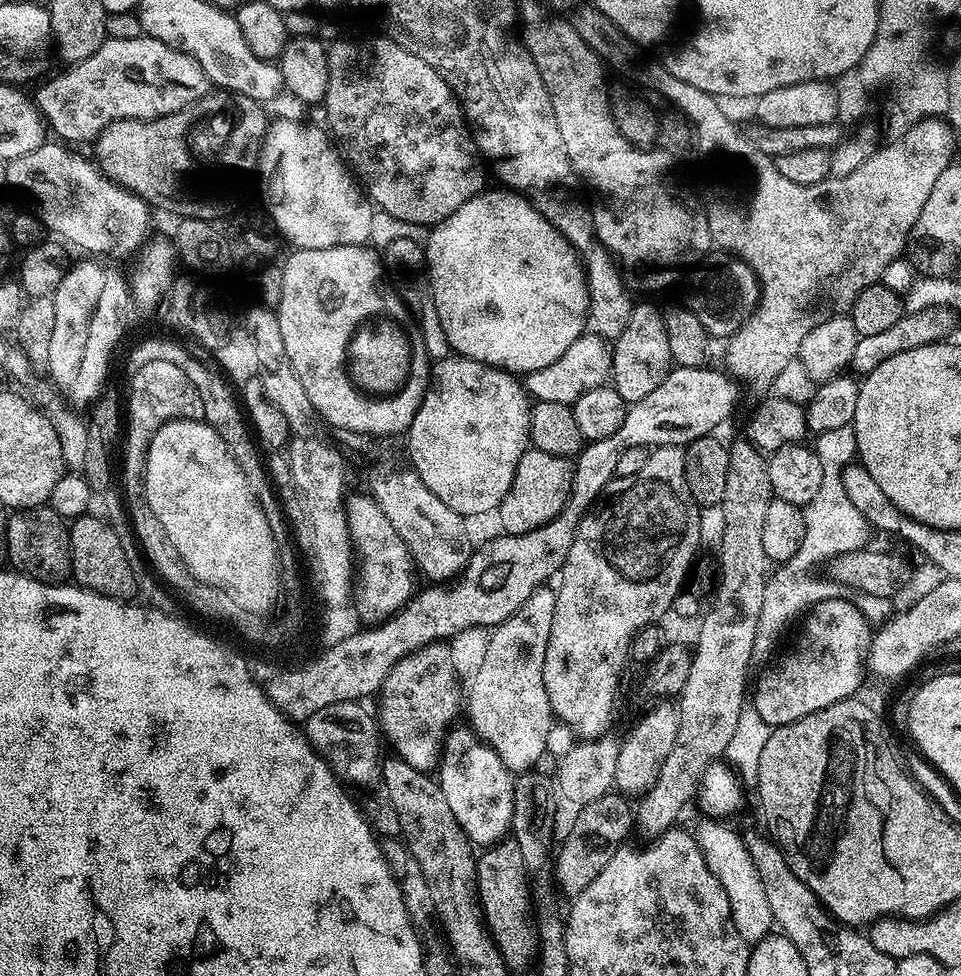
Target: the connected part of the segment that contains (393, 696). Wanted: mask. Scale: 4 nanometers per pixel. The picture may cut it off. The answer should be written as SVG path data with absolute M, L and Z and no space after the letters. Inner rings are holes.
M429 646L400 660L384 680L384 687L378 696L379 700L378 724L387 743L388 740L392 743L395 755L410 762L410 766L414 766L414 770L431 773L440 763L444 751L444 738L454 724L452 719L459 712L461 715L462 712L462 684L457 679L454 666L451 664L449 649L444 646Z

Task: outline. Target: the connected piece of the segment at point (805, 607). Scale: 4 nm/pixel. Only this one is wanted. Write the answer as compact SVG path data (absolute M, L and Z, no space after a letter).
M850 426L842 430L826 430L819 433L815 440L814 449L821 459L822 466L821 489L804 508L806 538L802 538L798 554L794 554L794 558L779 565L766 582L766 591L762 593L762 618L758 618L758 634L754 634L752 651L757 661L771 658L772 651L780 640L780 631L787 626L788 620L807 613L823 600L835 600L841 595L841 585L835 579L823 580L822 577L816 576L816 567L826 563L827 560L835 561L848 553L859 552L869 547L869 524L858 512L857 507L850 502L846 487L843 486L844 468L857 459L854 430Z

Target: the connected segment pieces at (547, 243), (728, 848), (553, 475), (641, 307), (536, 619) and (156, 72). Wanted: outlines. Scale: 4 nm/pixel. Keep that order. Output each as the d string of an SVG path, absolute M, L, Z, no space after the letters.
M485 190L471 196L465 204L458 206L458 210L454 210L454 214L450 214L450 218L446 218L429 231L432 233L428 236L428 244L426 240L423 245L426 273L428 272L428 284L432 287L430 295L434 310L438 310L438 322L442 322L442 330L446 330L446 342L455 355L488 364L492 368L500 368L503 372L527 374L542 370L542 366L550 366L550 362L558 362L558 358L566 354L566 349L579 336L585 335L588 323L588 277L585 265L580 265L581 257L571 242L533 206L527 195L515 190L499 191Z
M707 821L704 830L696 830L695 837L702 854L706 858L706 866L722 882L722 890L726 890L726 898L730 898L730 910L734 918L734 926L738 934L749 946L755 946L765 936L773 931L774 921L770 902L766 902L766 890L762 890L762 882L754 864L750 862L750 854L744 846L743 837L732 828L727 828L727 823Z
M529 447L518 462L518 470L514 470L514 482L510 482L506 498L502 498L500 503L498 517L504 527L501 529L509 536L526 534L554 519L572 494L573 467L569 457L546 454L546 450Z
M633 303L630 322L626 322L626 330L618 334L611 345L612 374L610 382L622 394L625 405L646 398L646 394L658 390L659 384L667 378L674 365L670 354L670 341L666 338L663 311L652 304Z
M545 586L536 588L534 594L530 594L530 598L526 598L526 602L522 602L522 606L518 606L518 610L510 618L506 618L506 622L496 625L491 629L489 645L486 651L486 658L483 659L483 665L479 669L479 673L475 677L472 684L466 688L466 716L470 721L470 726L473 731L480 735L482 740L487 741L491 748L498 754L498 758L502 758L502 762L507 766L509 772L513 774L524 773L537 767L539 760L543 758L544 751L548 748L548 739L552 736L552 724L554 725L554 717L552 714L552 703L546 694L546 682L543 678L543 667L546 666L546 646L550 642L550 625L554 623L554 606L556 605L556 588Z
M153 36L105 39L104 44L90 54L90 58L75 61L70 68L69 72L58 73L53 80L45 79L39 85L41 88L34 92L34 103L51 135L53 132L56 135L53 137L72 146L80 146L76 144L84 144L87 140L88 143L95 141L105 128L119 120L157 120L166 114L174 114L198 98L207 96L210 91L206 70L198 66L193 56L158 42Z

